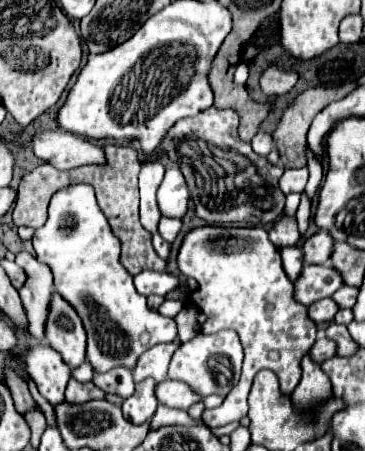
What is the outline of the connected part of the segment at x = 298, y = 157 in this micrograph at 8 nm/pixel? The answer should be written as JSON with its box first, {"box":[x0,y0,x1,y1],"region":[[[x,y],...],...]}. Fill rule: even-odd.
{"box":[273,87,341,169],"region":[[[311,87],[303,91],[283,113],[273,137],[287,169],[307,165],[307,127],[323,107],[341,99],[339,87]]]}

